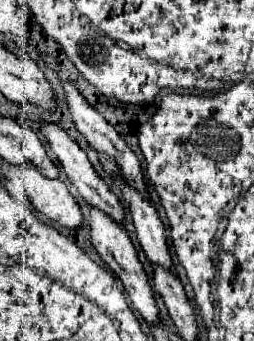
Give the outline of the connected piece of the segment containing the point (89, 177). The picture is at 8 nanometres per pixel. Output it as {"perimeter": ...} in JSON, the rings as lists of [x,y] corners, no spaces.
{"perimeter":[[[43,123],[41,131],[43,131],[43,135],[47,137],[47,141],[51,143],[53,153],[55,153],[55,155],[57,155],[57,159],[61,161],[61,167],[63,167],[65,175],[67,175],[67,177],[71,179],[71,183],[77,187],[79,195],[81,195],[81,197],[83,197],[91,207],[97,207],[99,211],[107,213],[115,223],[123,225],[125,211],[123,211],[123,205],[121,205],[119,197],[109,189],[109,185],[107,185],[107,183],[99,177],[99,173],[93,169],[93,165],[91,165],[91,161],[87,159],[85,151],[83,151],[83,149],[79,149],[79,145],[77,145],[77,143],[67,135],[67,131],[63,131],[57,123]]]}

